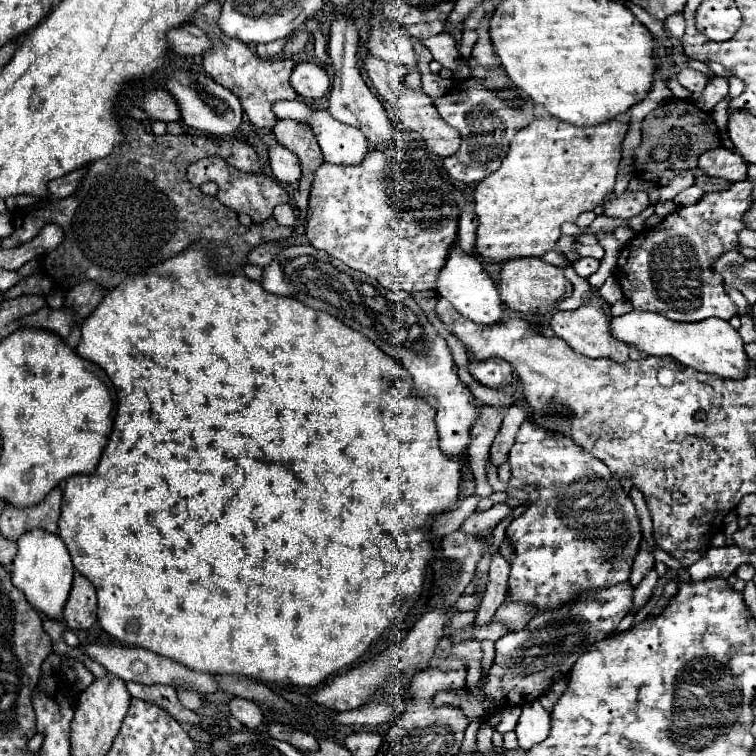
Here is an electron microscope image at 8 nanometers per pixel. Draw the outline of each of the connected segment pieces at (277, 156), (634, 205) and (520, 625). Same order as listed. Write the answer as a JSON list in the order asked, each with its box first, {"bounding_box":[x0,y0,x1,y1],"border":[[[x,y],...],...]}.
[{"bounding_box":[269,145,301,185],"border":[[[275,145],[269,149],[269,165],[271,165],[271,173],[277,177],[279,183],[293,185],[301,177],[297,155],[285,149],[283,145]]]},{"bounding_box":[605,191,649,219],"border":[[[641,191],[623,193],[621,197],[611,197],[609,201],[605,201],[605,215],[619,217],[619,219],[631,219],[647,207],[649,207],[647,193],[641,193]]]},{"bounding_box":[493,601,537,631],"border":[[[505,601],[493,621],[495,623],[501,623],[503,627],[511,629],[511,631],[521,631],[525,629],[525,625],[533,619],[533,615],[537,613],[537,607],[535,605],[527,605],[527,603],[511,603],[511,601]]]}]

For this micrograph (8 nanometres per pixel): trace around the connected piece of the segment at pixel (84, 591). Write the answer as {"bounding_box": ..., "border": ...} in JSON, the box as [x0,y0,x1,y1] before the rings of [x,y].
{"bounding_box":[63,573,97,629],"border":[[[75,573],[71,593],[63,609],[63,623],[69,629],[89,629],[95,621],[97,621],[97,597],[93,593],[93,585],[81,573]]]}

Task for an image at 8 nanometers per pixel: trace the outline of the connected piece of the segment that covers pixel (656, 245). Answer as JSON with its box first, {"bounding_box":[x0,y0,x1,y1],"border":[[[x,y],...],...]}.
{"bounding_box":[615,179,753,321],"border":[[[745,179],[733,183],[725,191],[705,193],[697,203],[677,207],[659,225],[643,229],[633,241],[629,241],[619,255],[615,277],[619,277],[623,295],[631,301],[633,309],[653,311],[673,321],[703,321],[709,317],[719,317],[729,321],[733,315],[737,315],[735,305],[731,303],[729,295],[723,289],[721,277],[711,269],[711,265],[723,251],[737,247],[737,233],[743,229],[741,213],[751,205],[751,191],[753,191],[753,181]]]}

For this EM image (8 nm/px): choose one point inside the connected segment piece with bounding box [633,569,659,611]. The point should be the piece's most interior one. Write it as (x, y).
(643, 590)

